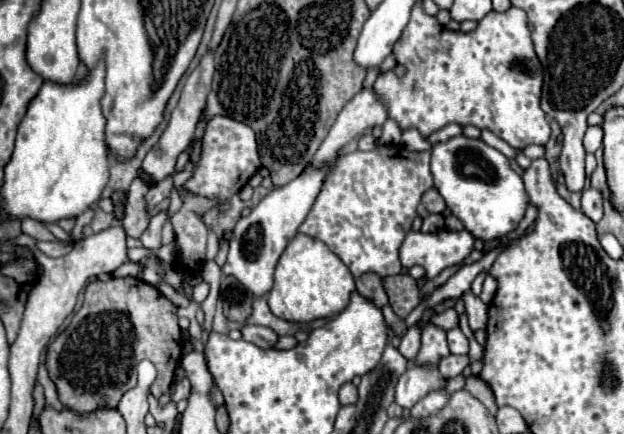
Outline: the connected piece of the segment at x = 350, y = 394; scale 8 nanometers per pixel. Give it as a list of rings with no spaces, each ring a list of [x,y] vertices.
[[[352,382],[344,384],[340,388],[340,404],[348,406],[348,404],[356,404],[356,402],[358,402],[358,390],[356,390],[356,386]]]

